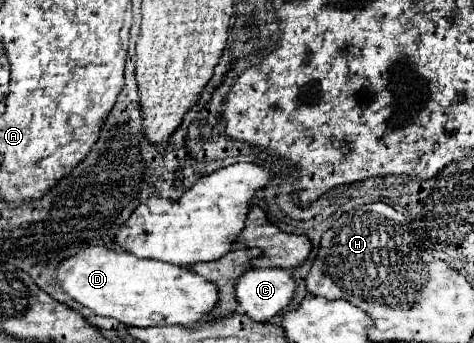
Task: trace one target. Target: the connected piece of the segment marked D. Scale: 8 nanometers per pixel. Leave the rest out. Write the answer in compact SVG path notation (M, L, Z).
M87 245L75 255L63 259L57 267L57 285L83 307L97 315L113 317L131 327L197 325L207 321L207 313L217 301L217 289L189 267L163 261L139 259L125 251L113 251L105 245Z

